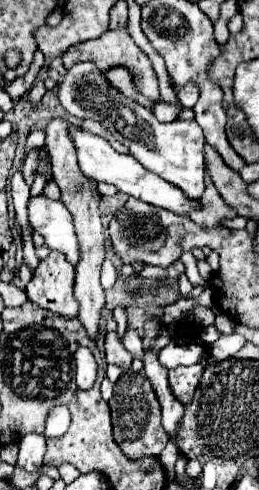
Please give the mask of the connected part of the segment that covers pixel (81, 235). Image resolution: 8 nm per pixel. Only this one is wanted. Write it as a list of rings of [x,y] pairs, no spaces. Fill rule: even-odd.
[[[51,119],[45,127],[45,135],[47,135],[45,147],[51,155],[53,179],[61,189],[61,201],[65,203],[65,207],[73,215],[75,233],[77,233],[77,241],[79,241],[79,265],[75,267],[77,269],[75,297],[79,301],[79,319],[85,325],[89,337],[95,339],[97,337],[97,323],[101,319],[101,309],[105,303],[105,293],[99,283],[101,263],[105,259],[105,249],[103,249],[105,229],[99,219],[99,193],[95,189],[95,183],[87,177],[83,177],[83,173],[79,171],[79,165],[75,161],[75,145],[71,145],[71,135],[67,133],[69,127],[71,127],[71,123],[67,119]]]

